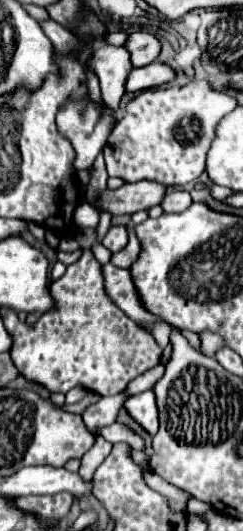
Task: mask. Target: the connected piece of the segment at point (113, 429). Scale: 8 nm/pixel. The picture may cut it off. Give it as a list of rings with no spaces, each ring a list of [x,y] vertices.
[[[113,422],[113,424],[109,424],[109,426],[103,426],[103,428],[95,428],[95,430],[91,430],[95,436],[103,436],[107,442],[111,442],[111,444],[117,444],[117,442],[125,442],[125,444],[129,444],[131,448],[135,448],[135,450],[143,450],[143,440],[141,440],[141,436],[137,436],[133,430],[129,430],[127,426],[123,426],[123,424],[117,424],[117,422]]]

